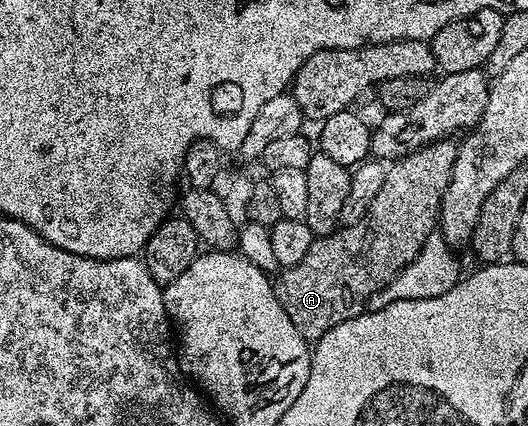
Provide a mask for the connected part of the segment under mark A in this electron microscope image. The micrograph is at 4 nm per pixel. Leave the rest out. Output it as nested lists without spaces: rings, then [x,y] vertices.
[[[451,139],[434,141],[409,156],[389,163],[386,182],[382,190],[378,190],[378,198],[366,210],[364,217],[358,222],[337,228],[328,236],[313,239],[306,258],[302,258],[298,266],[285,268],[275,277],[276,298],[304,340],[321,340],[334,326],[361,316],[369,298],[419,255],[427,238],[438,228],[440,203],[452,180],[456,161],[457,145],[452,143]]]

